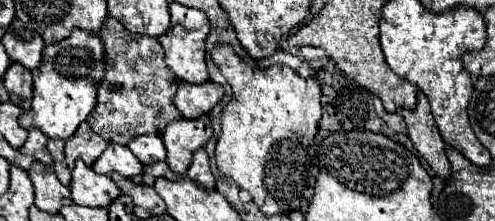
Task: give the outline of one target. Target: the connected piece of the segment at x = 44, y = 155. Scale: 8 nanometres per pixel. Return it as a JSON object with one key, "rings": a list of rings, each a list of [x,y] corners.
{"rings":[[[37,127],[29,129],[29,137],[19,151],[27,153],[27,155],[33,155],[37,161],[41,161],[45,165],[53,165],[53,157],[47,151],[47,135],[43,131],[39,131]]]}

